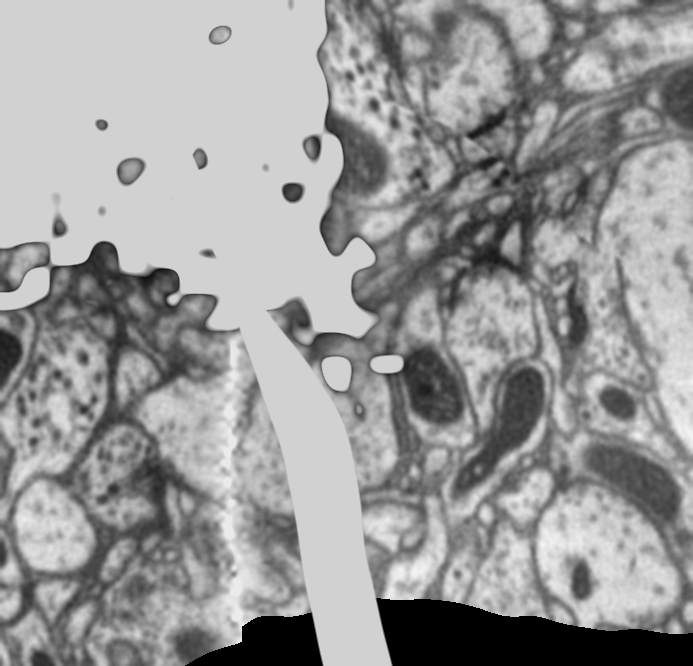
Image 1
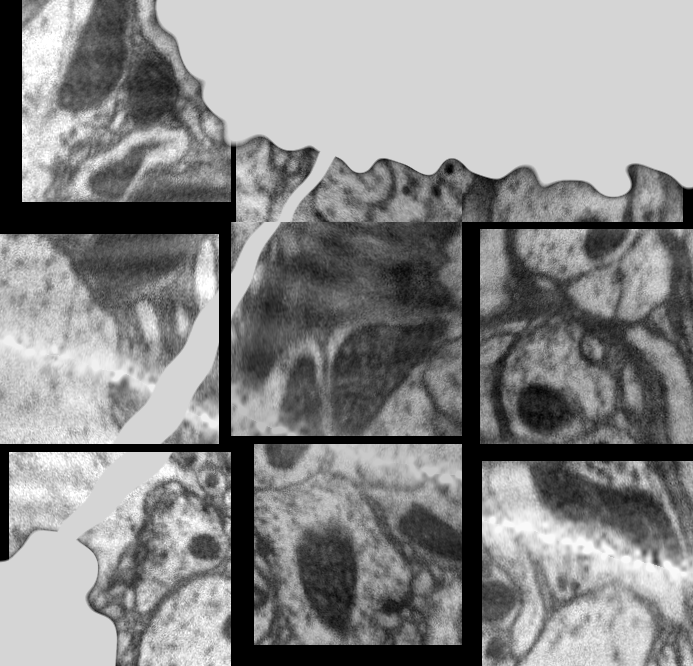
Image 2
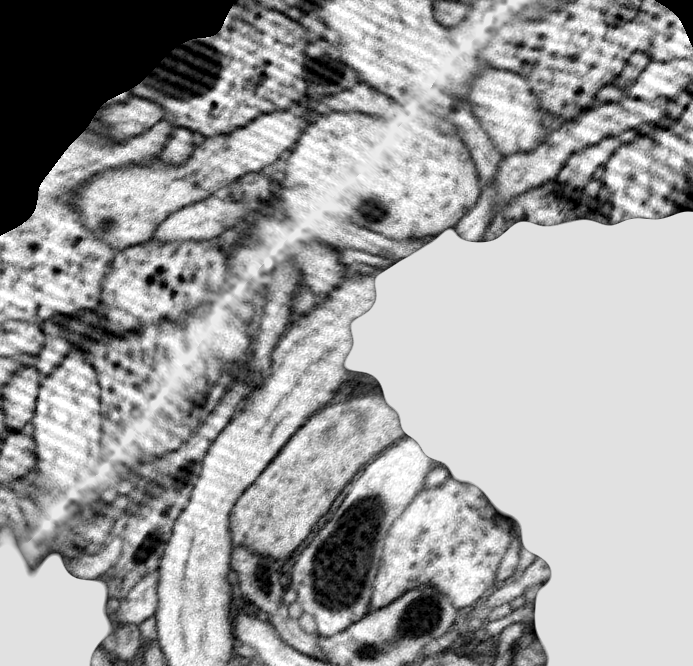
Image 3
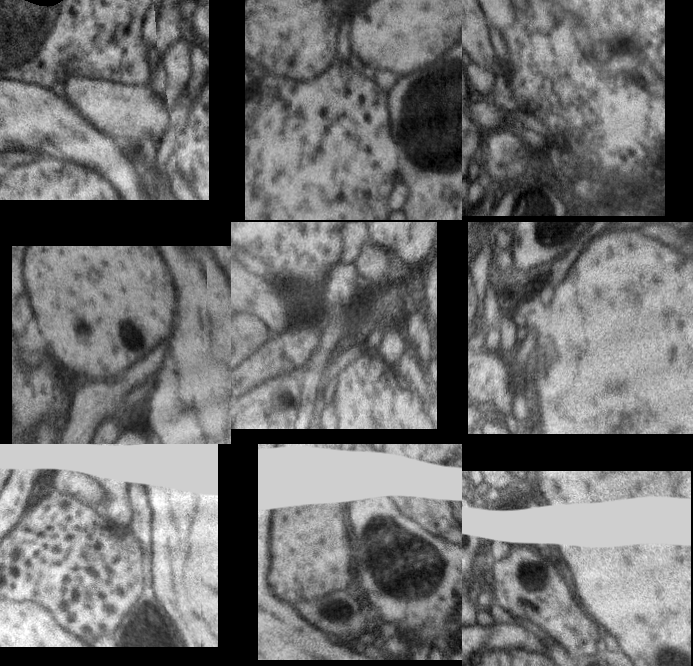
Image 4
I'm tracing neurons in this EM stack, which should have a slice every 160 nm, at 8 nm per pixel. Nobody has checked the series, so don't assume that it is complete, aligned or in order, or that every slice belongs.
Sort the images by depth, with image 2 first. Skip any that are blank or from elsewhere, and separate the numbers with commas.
2, 4, 3, 1

